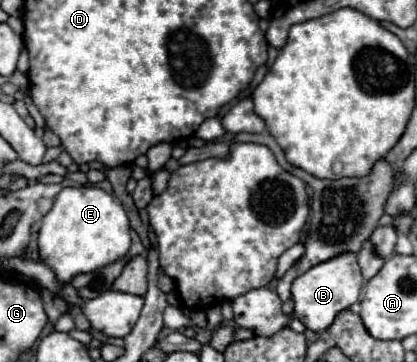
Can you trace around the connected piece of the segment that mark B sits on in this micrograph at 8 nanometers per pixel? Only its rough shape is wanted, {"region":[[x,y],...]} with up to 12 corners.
{"region":[[346,252],[292,282],[294,318],[324,332],[362,288]]}

